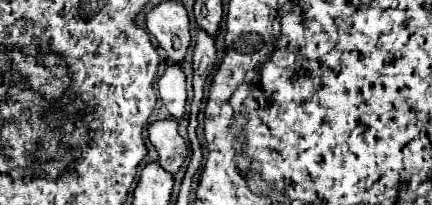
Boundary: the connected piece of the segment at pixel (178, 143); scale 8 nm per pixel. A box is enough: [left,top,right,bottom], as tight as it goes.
[149,119,187,175]

